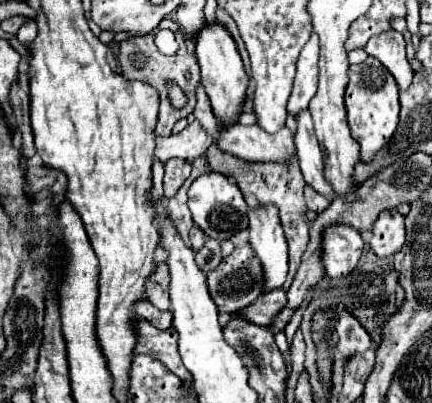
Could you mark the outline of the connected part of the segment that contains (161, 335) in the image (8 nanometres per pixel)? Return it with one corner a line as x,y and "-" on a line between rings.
147,320
137,322
137,348
135,354
149,354
157,360
161,360
171,372
175,372
183,382
191,382
189,370
183,366
181,356
179,356
179,336
173,328
169,330
159,330

